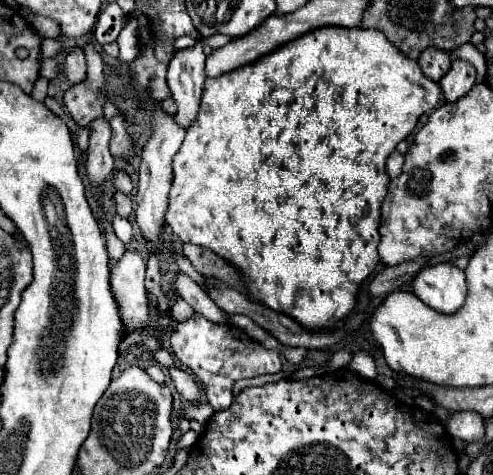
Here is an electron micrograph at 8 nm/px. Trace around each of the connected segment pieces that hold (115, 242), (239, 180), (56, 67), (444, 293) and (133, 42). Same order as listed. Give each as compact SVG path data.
M101 216L101 222L105 224L105 234L107 234L107 250L109 250L109 256L111 256L111 260L115 262L115 260L119 260L119 258L123 256L125 246L123 246L123 242L121 242L121 240L119 240L119 238L113 234L111 224L107 224L103 216Z
M317 28L275 48L263 58L241 66L219 78L207 78L201 98L201 110L197 120L187 128L185 140L173 158L173 188L169 192L169 210L165 222L171 224L175 234L183 234L183 242L199 244L211 248L237 268L241 268L247 278L249 292L253 300L263 302L271 310L283 312L295 318L299 324L311 330L331 328L333 322L345 318L355 306L355 296L359 284L373 272L379 262L379 222L381 222L381 202L387 194L389 178L385 174L385 160L395 150L395 146L405 140L415 128L421 114L435 110L441 96L441 88L435 80L429 80L417 60L409 60L403 52L397 52L389 40L377 30L367 28Z
M44 58L41 60L40 75L48 80L56 78L60 71L60 65L55 62L54 58Z
M451 264L421 270L413 280L413 294L443 314L455 314L467 298L465 272Z
M129 16L125 28L121 30L121 34L117 38L117 44L121 48L121 54L119 54L121 62L133 62L139 56L137 32L139 32L139 20L135 16Z

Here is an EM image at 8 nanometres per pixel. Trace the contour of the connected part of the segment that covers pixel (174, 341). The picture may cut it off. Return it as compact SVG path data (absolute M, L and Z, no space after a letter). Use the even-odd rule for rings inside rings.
M195 314L187 322L175 324L171 334L171 352L183 366L187 366L195 374L195 380L205 386L205 394L213 412L219 412L221 408L229 408L233 404L231 388L237 380L263 374L279 374L282 370L277 350L263 348L231 322L217 326L201 314Z

